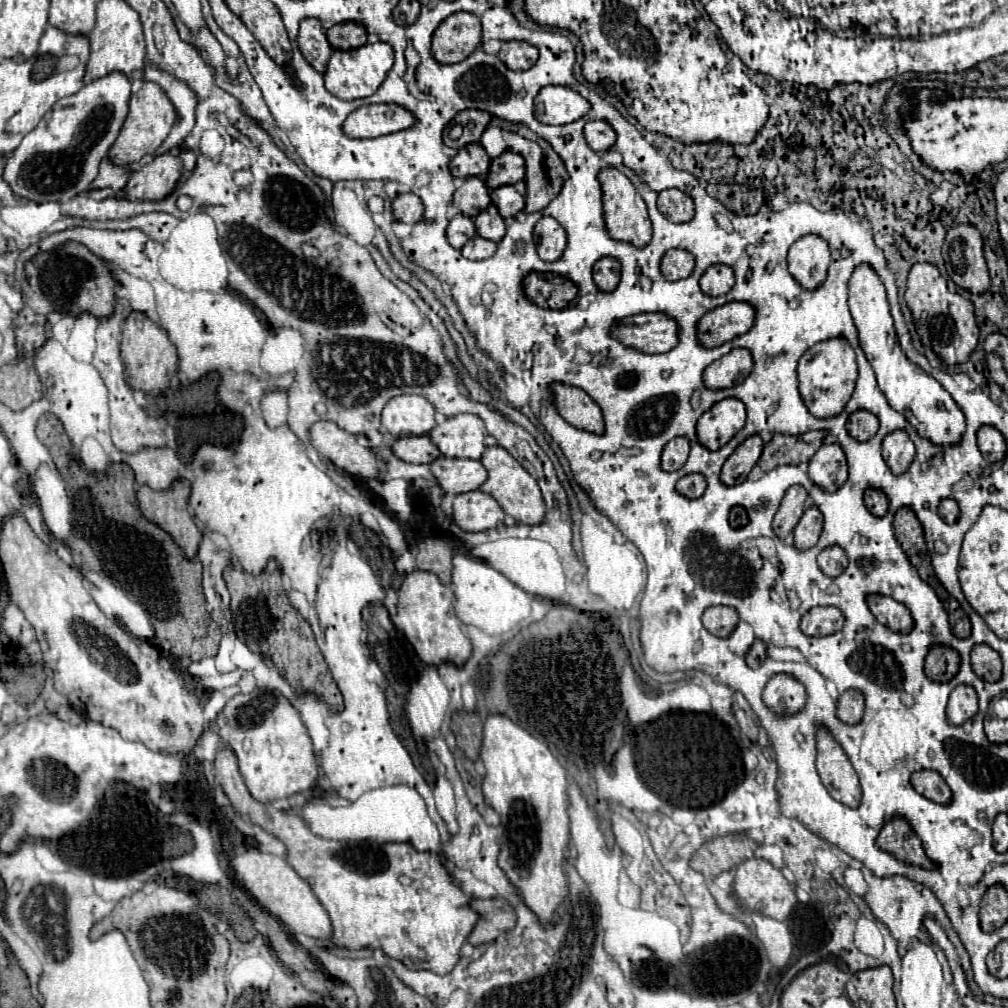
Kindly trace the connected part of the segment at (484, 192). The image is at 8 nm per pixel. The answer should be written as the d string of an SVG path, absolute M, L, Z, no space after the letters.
M467 177L453 193L453 205L467 217L475 217L491 205L489 189L483 185L483 177Z

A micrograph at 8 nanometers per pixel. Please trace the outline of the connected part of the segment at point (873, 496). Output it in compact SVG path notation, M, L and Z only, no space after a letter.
M867 489L865 491L865 507L875 515L875 517L883 517L887 513L889 501L885 497L885 493L875 491L875 489Z

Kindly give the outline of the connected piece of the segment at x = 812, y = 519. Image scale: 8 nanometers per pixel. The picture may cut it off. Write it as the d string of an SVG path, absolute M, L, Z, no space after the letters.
M809 507L803 517L799 519L797 527L793 529L793 537L795 537L795 547L797 549L809 549L819 541L823 529L823 515L819 513L819 509Z

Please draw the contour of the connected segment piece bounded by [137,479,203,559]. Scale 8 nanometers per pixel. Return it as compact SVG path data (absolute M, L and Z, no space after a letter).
M179 479L179 483L173 489L169 489L169 491L153 491L153 489L145 487L145 485L141 485L137 489L137 499L139 499L141 513L151 523L157 523L161 529L165 529L175 539L175 543L183 549L183 553L185 553L187 559L193 559L197 555L199 543L203 539L203 531L199 531L199 527L193 521L193 515L189 513L189 507L187 507L189 495L191 495L191 485L185 479Z

